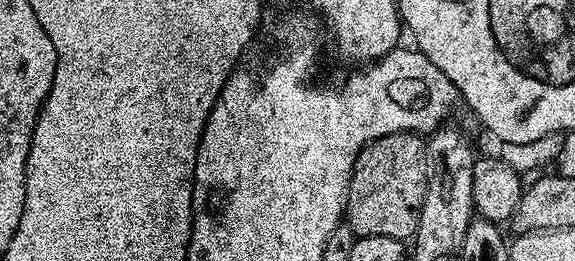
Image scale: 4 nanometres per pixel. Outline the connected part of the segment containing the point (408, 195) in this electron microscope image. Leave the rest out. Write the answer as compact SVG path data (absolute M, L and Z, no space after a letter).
M392 133L375 139L365 146L353 164L353 174L349 184L349 201L345 205L344 220L358 237L367 235L387 235L391 239L408 242L419 228L419 215L423 211L423 199L429 182L429 158L427 141L415 133Z

